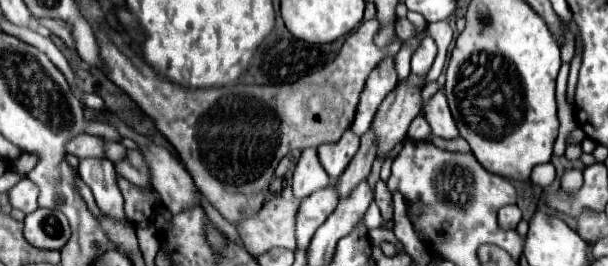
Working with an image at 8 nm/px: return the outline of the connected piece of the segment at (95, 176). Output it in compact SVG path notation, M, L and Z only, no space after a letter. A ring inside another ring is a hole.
M106 158L100 160L82 160L80 168L78 168L80 178L86 182L91 189L95 202L110 218L118 220L118 222L126 222L130 226L134 226L134 222L130 222L124 214L124 206L122 206L122 194L118 190L118 184L114 180L114 164ZM92 162L104 162L104 164L92 164Z

